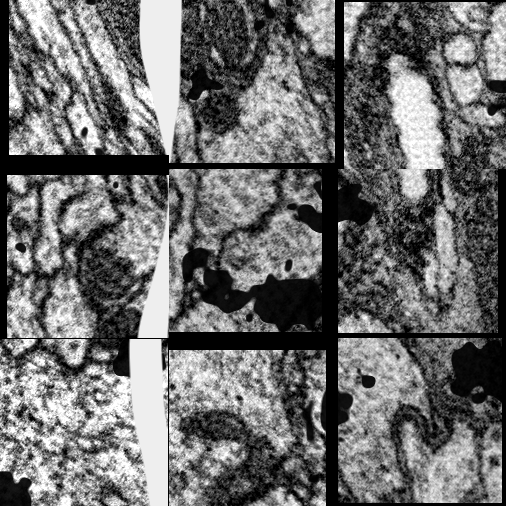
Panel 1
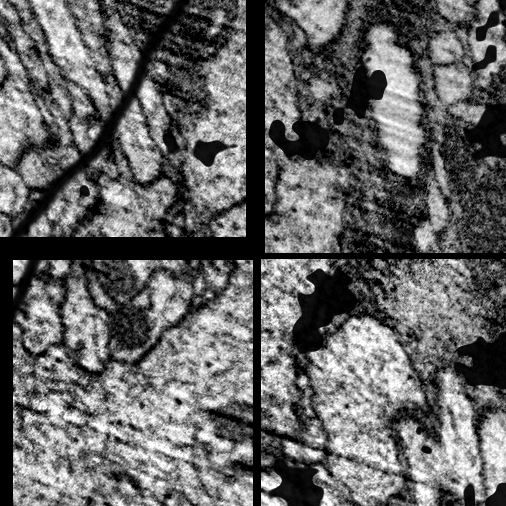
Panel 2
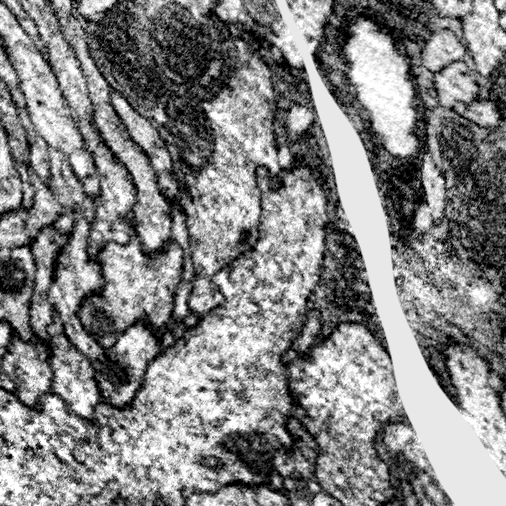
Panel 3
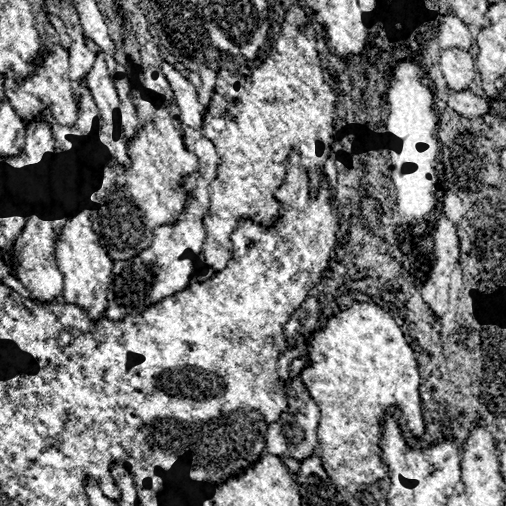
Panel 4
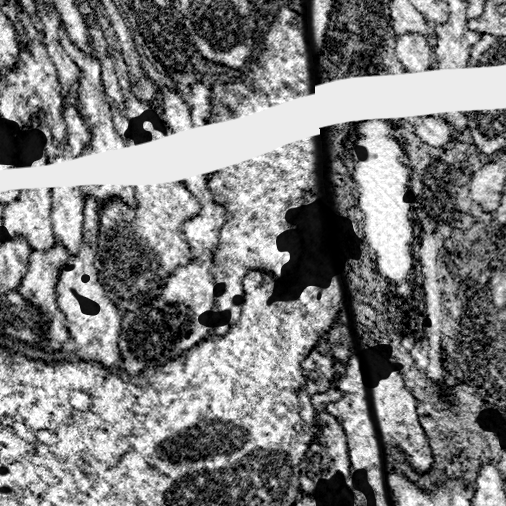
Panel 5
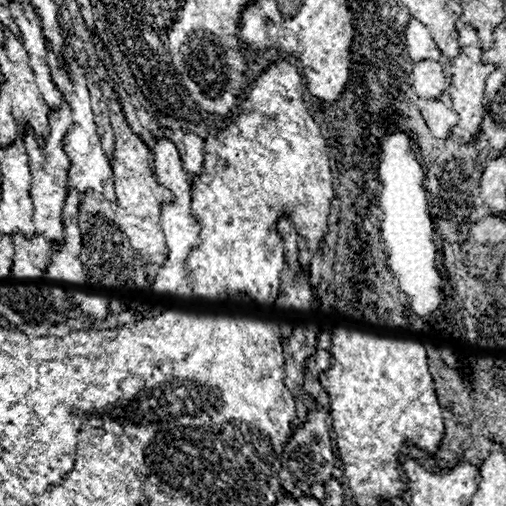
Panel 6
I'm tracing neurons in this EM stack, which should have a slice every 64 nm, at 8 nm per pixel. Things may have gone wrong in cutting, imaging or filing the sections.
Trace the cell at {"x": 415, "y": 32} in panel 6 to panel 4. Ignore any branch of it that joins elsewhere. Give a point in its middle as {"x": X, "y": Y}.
{"x": 452, "y": 32}

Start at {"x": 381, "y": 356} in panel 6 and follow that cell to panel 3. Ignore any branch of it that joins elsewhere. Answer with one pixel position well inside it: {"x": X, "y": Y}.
{"x": 351, "y": 390}

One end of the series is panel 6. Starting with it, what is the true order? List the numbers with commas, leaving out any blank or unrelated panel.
6, 5, 4, 1, 2, 3

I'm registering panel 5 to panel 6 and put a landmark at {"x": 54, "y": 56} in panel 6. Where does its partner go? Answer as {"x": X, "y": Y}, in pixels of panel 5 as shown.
{"x": 62, "y": 19}

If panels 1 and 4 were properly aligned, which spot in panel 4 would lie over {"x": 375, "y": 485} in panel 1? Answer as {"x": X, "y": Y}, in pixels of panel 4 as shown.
{"x": 354, "y": 471}

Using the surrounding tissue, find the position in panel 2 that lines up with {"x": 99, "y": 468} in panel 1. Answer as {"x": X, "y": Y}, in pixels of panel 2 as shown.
{"x": 117, "y": 464}

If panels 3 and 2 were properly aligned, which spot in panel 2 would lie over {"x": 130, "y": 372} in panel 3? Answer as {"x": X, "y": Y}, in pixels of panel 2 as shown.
{"x": 146, "y": 334}

